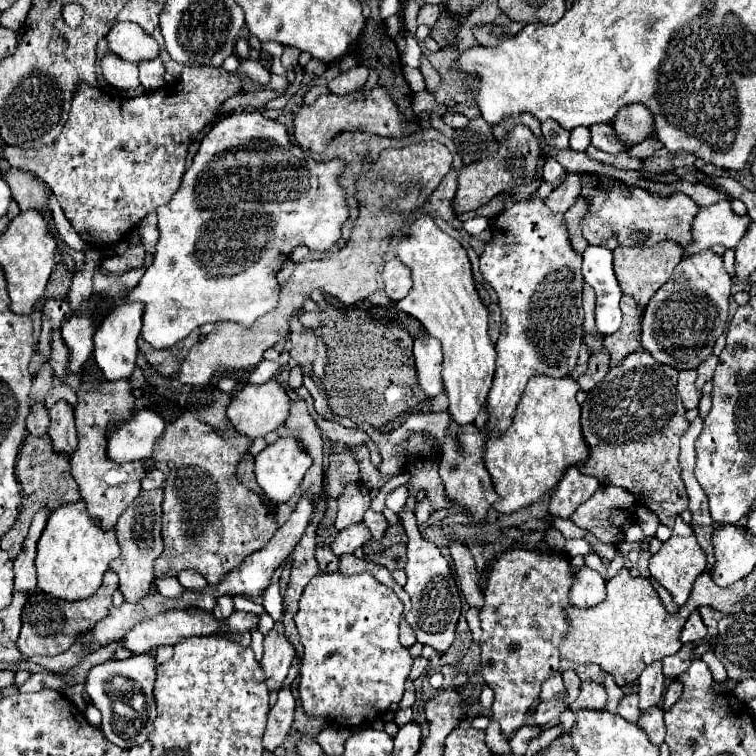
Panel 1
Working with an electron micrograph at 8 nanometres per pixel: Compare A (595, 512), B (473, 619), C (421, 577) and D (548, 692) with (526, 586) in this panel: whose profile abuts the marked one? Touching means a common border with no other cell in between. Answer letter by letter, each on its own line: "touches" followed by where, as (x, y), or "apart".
A: apart
B: touches (480, 626)
C: apart
D: touches (543, 682)

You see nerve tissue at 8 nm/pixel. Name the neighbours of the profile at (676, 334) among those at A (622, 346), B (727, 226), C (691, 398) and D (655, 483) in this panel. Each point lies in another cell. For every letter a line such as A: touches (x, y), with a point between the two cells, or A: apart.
A: touches (641, 330)
B: touches (696, 253)
C: touches (688, 369)
D: touches (661, 362)

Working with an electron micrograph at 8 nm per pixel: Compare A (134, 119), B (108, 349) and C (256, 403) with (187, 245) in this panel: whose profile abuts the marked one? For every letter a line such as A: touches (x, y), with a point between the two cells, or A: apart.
A: touches (174, 193)
B: touches (142, 311)
C: apart

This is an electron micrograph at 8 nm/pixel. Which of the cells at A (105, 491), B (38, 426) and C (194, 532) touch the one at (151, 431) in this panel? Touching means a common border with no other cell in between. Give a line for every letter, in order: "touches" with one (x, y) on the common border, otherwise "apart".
A: touches (114, 460)
B: apart
C: touches (156, 440)

